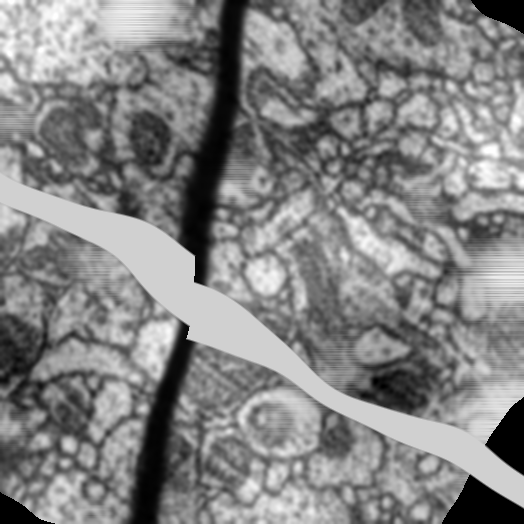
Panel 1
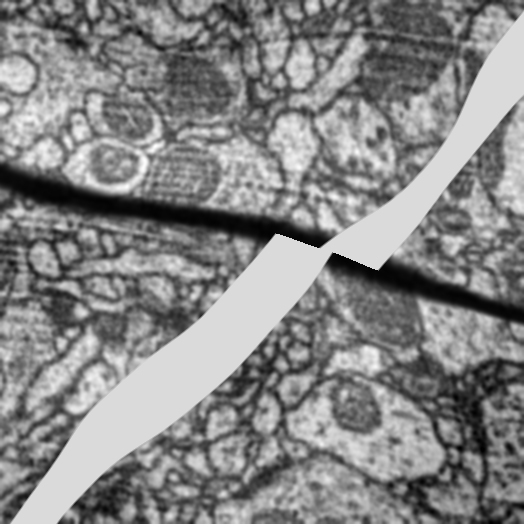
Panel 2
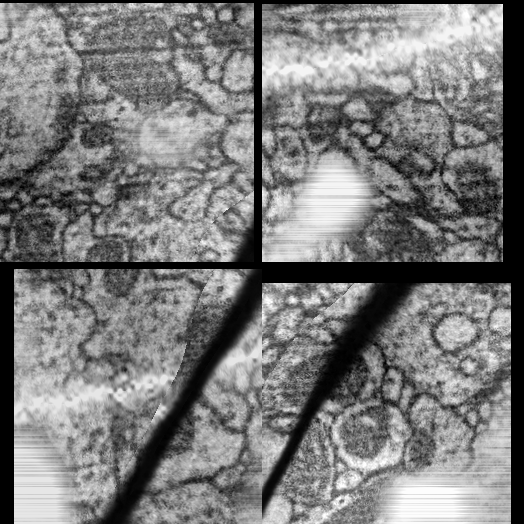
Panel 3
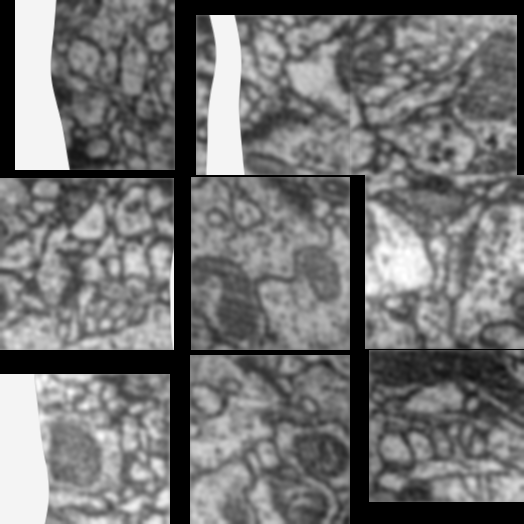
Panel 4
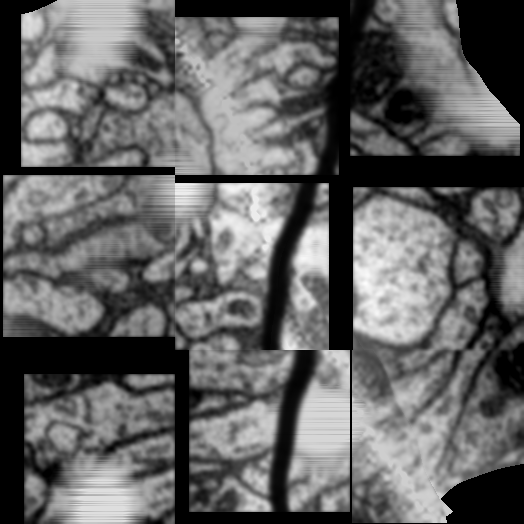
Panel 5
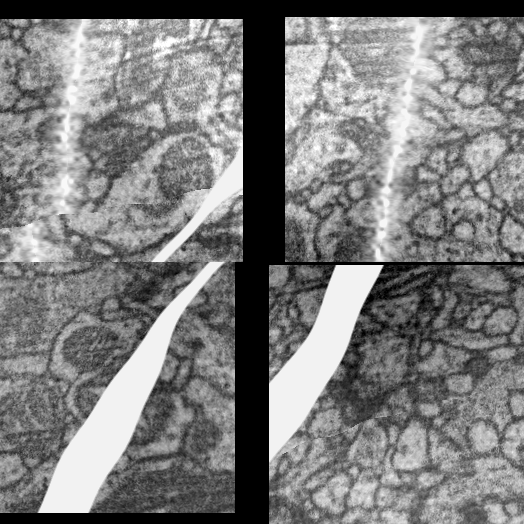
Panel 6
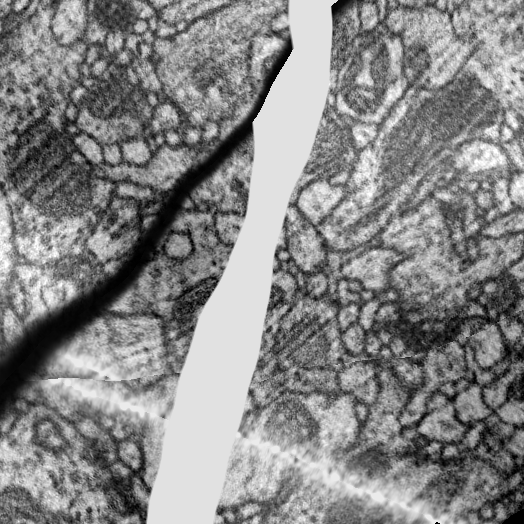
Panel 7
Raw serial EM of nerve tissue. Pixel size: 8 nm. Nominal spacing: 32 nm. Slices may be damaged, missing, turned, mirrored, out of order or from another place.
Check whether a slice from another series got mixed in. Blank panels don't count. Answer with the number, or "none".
5

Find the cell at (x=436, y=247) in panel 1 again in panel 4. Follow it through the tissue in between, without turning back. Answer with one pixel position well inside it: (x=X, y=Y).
(x=450, y=490)

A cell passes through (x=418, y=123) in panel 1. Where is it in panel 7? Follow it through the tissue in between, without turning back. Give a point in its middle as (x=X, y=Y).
(x=442, y=427)

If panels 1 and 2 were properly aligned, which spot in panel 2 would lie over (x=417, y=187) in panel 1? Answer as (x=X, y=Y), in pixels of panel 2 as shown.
(x=148, y=335)

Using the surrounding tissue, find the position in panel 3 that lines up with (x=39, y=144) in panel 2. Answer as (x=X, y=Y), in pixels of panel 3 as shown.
(x=432, y=404)

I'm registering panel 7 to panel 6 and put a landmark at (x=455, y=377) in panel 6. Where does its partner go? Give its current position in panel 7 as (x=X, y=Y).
(x=516, y=264)

